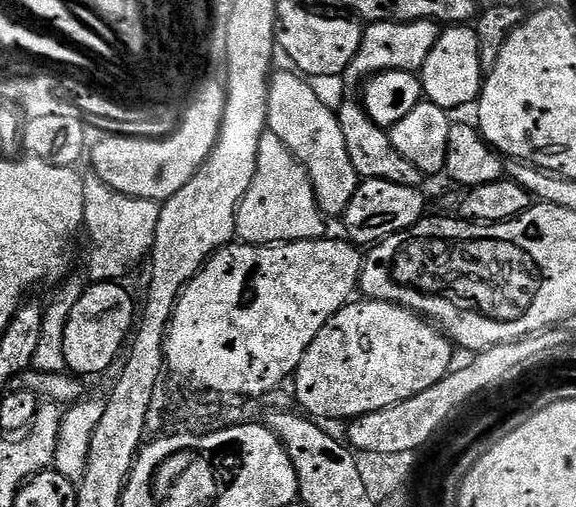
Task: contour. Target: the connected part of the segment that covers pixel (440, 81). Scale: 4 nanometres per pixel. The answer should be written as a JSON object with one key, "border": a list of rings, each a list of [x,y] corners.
{"border":[[[467,25],[444,28],[433,51],[429,51],[429,59],[425,59],[421,80],[424,98],[437,107],[454,111],[462,105],[474,106],[479,100],[479,92],[483,89],[485,80],[481,65],[481,47],[476,30]]]}

